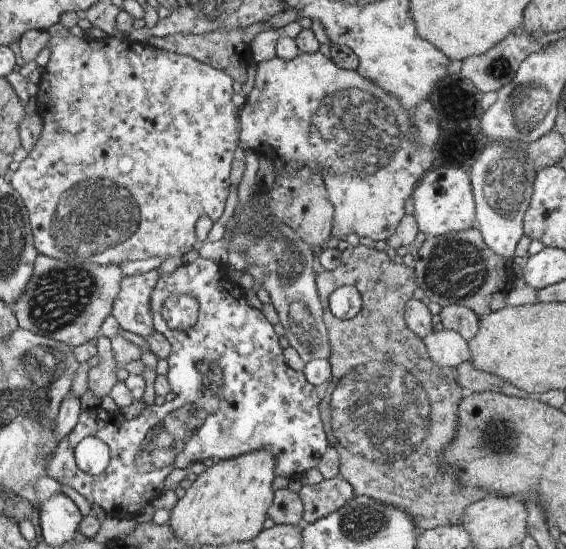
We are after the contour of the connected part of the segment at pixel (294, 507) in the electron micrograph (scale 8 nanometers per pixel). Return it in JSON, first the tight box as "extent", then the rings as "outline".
{"extent":[270,487,305,525],"outline":[[[288,487],[275,491],[274,507],[270,508],[270,515],[276,525],[302,524],[305,516],[302,497]]]}

